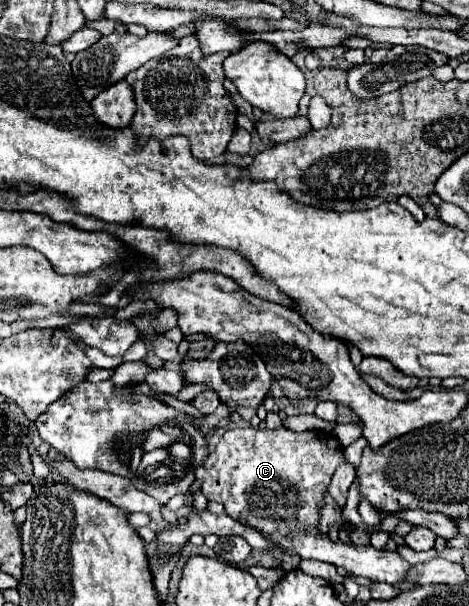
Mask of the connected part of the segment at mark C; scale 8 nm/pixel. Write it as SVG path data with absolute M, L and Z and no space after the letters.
M284 426L276 430L234 428L224 432L216 450L196 468L194 476L202 482L206 500L220 502L230 518L264 534L280 552L328 562L344 568L352 576L394 584L400 590L416 588L408 586L406 570L410 566L396 552L332 540L320 532L318 520L324 508L324 492L342 462L342 446L330 432L292 432Z

